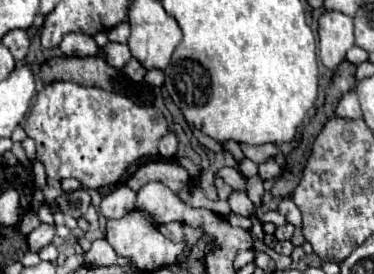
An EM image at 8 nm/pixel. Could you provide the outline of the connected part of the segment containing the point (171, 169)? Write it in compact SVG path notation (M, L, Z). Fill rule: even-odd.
M148 162L128 180L128 186L138 192L148 182L162 182L172 192L178 192L184 188L184 182L190 182L188 178L188 172L176 162Z

